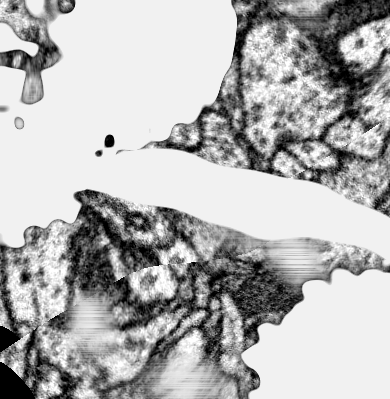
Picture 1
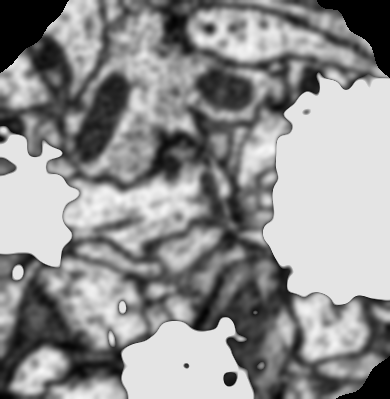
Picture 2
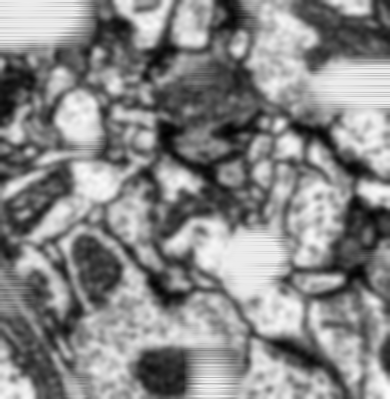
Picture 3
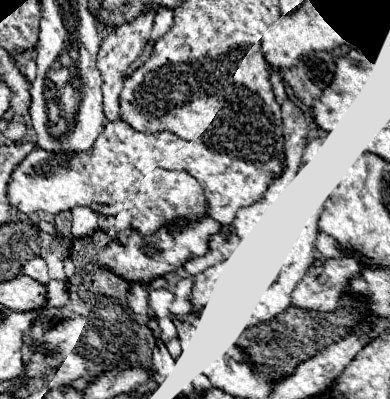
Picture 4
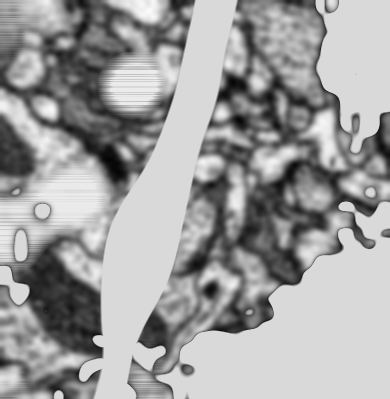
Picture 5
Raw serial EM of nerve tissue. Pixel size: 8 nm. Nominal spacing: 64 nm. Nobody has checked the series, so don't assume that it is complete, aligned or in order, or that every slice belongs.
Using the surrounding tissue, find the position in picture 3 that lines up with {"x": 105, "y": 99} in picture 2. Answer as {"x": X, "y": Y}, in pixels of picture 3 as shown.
{"x": 184, "y": 379}

